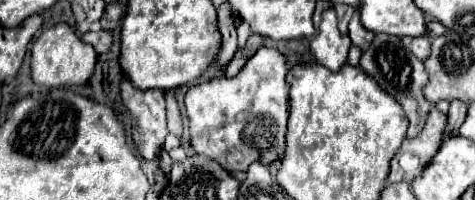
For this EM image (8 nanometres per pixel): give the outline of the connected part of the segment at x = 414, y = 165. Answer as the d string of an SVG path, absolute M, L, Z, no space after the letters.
M432 107L424 131L416 139L406 139L392 159L388 183L412 183L432 161L444 139L448 117Z

